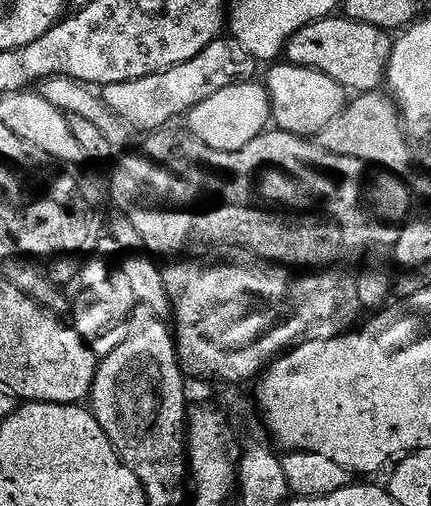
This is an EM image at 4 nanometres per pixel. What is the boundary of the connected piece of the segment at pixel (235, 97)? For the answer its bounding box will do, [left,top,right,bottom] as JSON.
[185,80,273,151]

